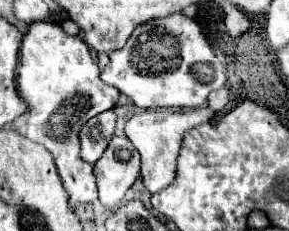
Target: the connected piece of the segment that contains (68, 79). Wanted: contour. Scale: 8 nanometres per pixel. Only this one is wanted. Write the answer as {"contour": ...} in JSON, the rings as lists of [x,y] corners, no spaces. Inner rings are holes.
{"contour":[[[32,22],[20,48],[18,92],[28,104],[28,122],[34,122],[34,126],[26,128],[26,136],[52,152],[70,206],[94,202],[98,198],[94,166],[82,160],[76,136],[92,116],[114,108],[120,92],[100,80],[100,68],[92,60],[88,44],[80,36],[68,36],[58,22]]]}

